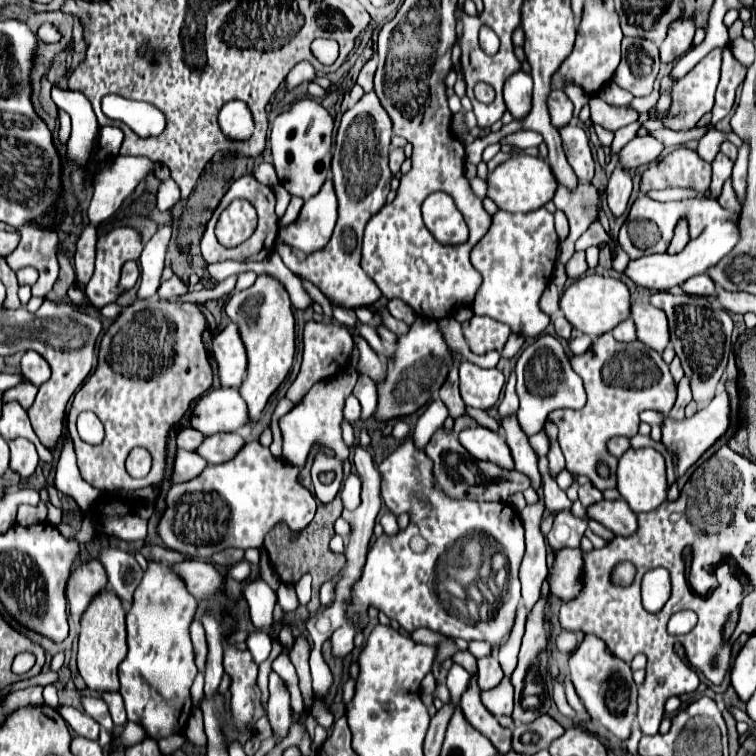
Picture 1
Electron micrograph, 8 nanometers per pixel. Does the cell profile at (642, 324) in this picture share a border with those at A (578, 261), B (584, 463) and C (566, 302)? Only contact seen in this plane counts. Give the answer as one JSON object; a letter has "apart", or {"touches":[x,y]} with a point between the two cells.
{"A":"apart","B":{"touches":[649,346]},"C":{"touches":[630,309]}}

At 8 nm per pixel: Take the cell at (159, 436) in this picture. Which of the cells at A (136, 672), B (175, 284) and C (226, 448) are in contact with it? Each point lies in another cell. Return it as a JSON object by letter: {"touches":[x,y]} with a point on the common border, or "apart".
{"A":"apart","B":{"touches":[165,299]},"C":"apart"}

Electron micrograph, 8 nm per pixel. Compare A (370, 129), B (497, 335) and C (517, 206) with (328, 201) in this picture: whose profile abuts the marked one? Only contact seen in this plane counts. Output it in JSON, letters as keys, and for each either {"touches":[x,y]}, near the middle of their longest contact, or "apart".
{"A":{"touches":[335,222]},"B":"apart","C":"apart"}

